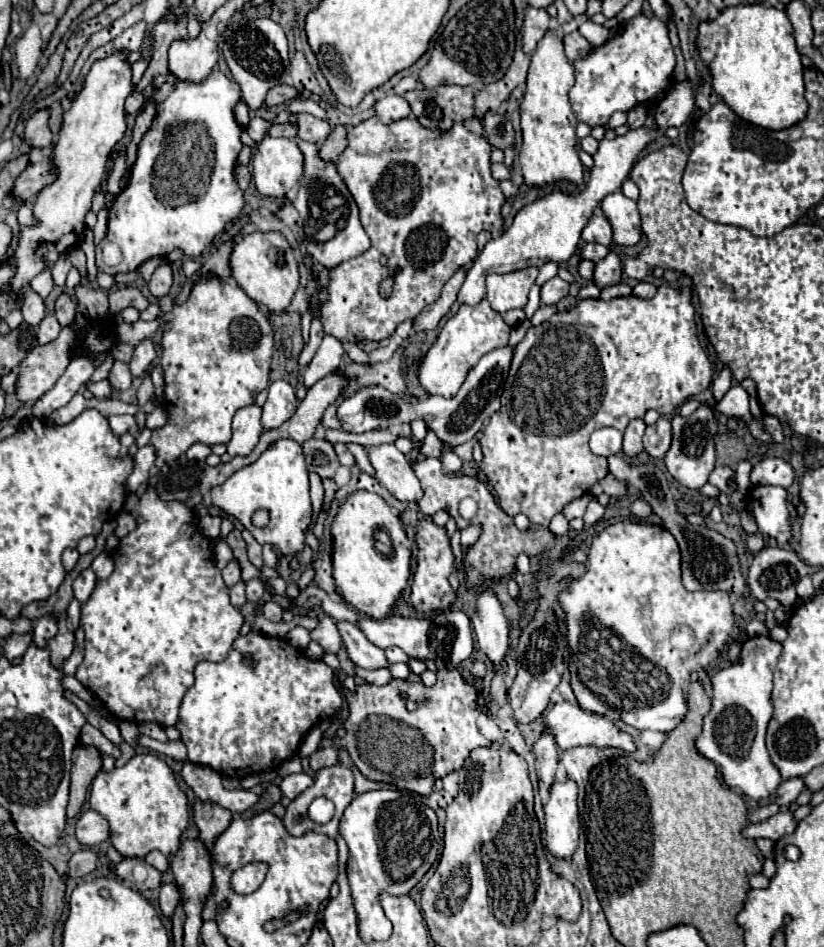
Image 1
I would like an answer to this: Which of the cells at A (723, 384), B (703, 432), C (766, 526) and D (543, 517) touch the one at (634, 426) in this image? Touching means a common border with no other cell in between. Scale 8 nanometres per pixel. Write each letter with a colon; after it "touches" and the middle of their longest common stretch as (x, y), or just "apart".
A: apart
B: apart
C: apart
D: touches (630, 420)

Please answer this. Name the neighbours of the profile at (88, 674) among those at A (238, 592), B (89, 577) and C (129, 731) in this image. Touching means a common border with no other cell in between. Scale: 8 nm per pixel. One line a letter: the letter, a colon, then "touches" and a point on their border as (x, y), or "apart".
A: touches (230, 599)
B: touches (92, 592)
C: touches (128, 720)

